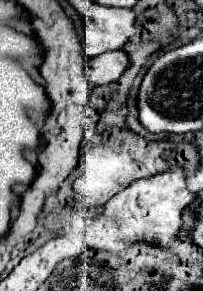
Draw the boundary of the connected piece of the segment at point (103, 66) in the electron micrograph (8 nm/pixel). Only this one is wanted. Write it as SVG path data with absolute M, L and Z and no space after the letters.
M123 50L105 52L101 56L89 58L87 62L87 78L91 84L111 84L121 78L121 74L129 68L129 56Z

